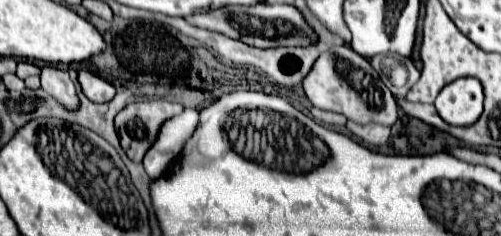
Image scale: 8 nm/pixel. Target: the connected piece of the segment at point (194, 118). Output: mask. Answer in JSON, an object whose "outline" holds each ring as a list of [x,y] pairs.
{"outline":[[[186,108],[182,114],[172,116],[162,124],[162,130],[158,132],[158,140],[154,140],[152,148],[146,152],[146,158],[142,160],[142,166],[146,174],[154,180],[166,174],[170,164],[178,158],[184,142],[192,136],[198,124],[198,110]]]}

